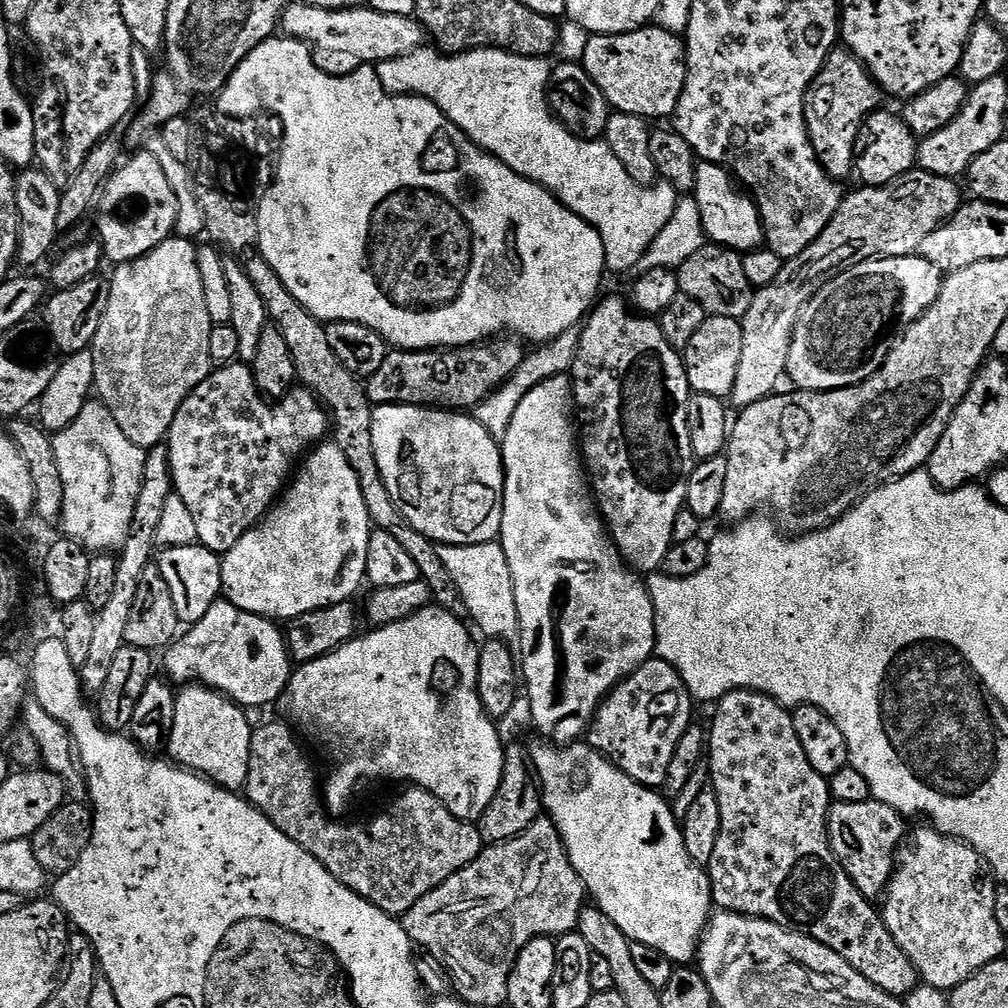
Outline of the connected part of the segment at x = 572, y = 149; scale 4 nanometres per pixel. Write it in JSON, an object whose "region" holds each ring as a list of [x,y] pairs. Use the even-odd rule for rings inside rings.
{"region":[[[421,46],[402,58],[382,60],[375,65],[378,82],[382,82],[389,96],[425,96],[434,102],[434,106],[438,106],[438,110],[442,110],[442,114],[446,114],[446,118],[450,118],[450,122],[461,128],[479,148],[497,156],[520,176],[547,188],[560,203],[596,229],[602,238],[604,262],[609,273],[635,269],[648,253],[654,238],[662,234],[662,226],[670,222],[678,199],[676,189],[663,182],[657,183],[657,188],[643,188],[628,173],[631,172],[629,165],[616,157],[607,142],[603,139],[581,140],[553,116],[548,107],[550,64],[547,59],[515,56],[501,48],[473,48],[459,54],[441,54],[435,47],[428,47]]]}

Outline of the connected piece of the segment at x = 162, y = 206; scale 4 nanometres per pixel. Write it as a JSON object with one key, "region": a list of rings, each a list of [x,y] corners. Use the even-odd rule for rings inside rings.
{"region":[[[141,150],[137,156],[123,161],[108,179],[102,193],[100,237],[102,252],[113,260],[113,265],[128,264],[131,260],[150,254],[150,250],[166,242],[176,232],[178,222],[178,194],[162,170],[162,162],[154,154]]]}

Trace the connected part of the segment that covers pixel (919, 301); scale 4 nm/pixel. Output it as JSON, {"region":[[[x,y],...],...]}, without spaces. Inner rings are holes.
{"region":[[[919,254],[885,256],[867,260],[832,277],[814,294],[814,298],[800,312],[800,320],[790,342],[787,379],[793,380],[801,392],[829,392],[849,388],[873,376],[892,353],[892,345],[938,298],[944,276]]]}

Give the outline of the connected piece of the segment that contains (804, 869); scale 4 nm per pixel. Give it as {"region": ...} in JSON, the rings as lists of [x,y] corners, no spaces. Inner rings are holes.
{"region":[[[737,690],[727,692],[718,702],[718,714],[710,721],[710,731],[706,736],[706,756],[710,761],[711,783],[710,787],[718,798],[718,810],[722,810],[722,826],[718,834],[718,843],[714,846],[714,858],[706,865],[708,881],[712,884],[712,902],[717,909],[726,912],[736,912],[739,916],[756,916],[760,920],[769,920],[783,928],[790,928],[794,932],[801,932],[804,936],[814,938],[822,942],[834,954],[838,954],[862,978],[866,978],[878,990],[897,998],[907,998],[910,993],[921,983],[920,974],[917,972],[914,962],[902,954],[902,946],[894,942],[890,930],[884,924],[883,915],[874,909],[873,901],[866,899],[854,886],[852,879],[846,874],[846,870],[840,865],[840,859],[832,853],[832,847],[828,841],[828,810],[830,807],[830,793],[826,777],[818,774],[814,766],[806,758],[806,750],[802,750],[802,742],[798,742],[798,734],[794,734],[794,722],[792,713],[779,704],[774,698],[770,698],[765,692],[749,692],[747,690]]]}

